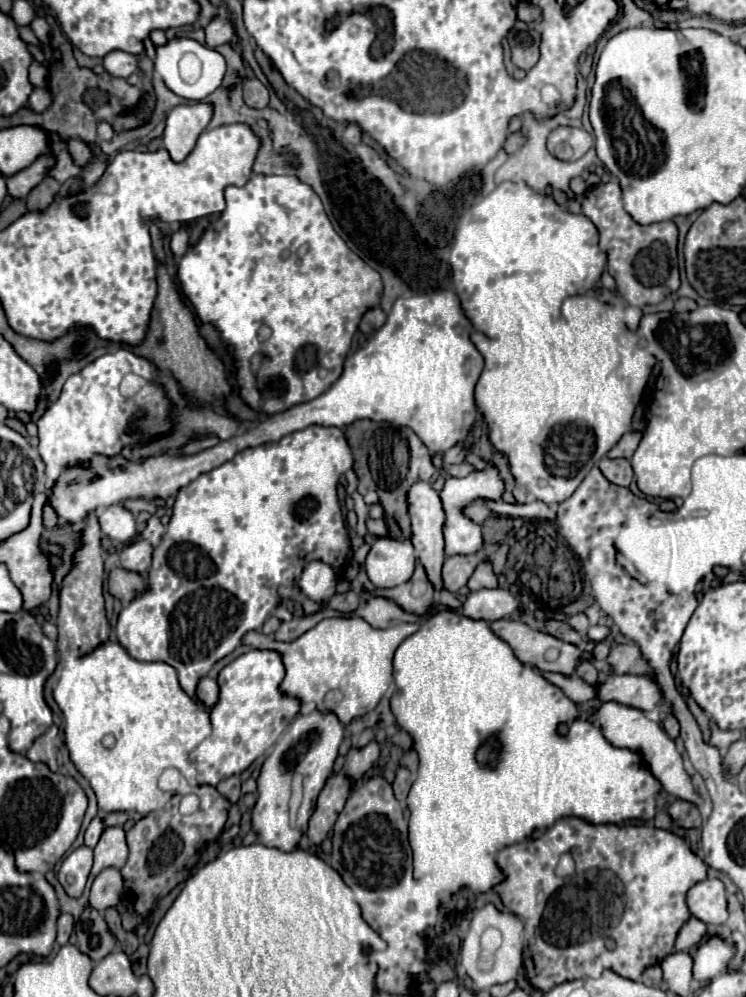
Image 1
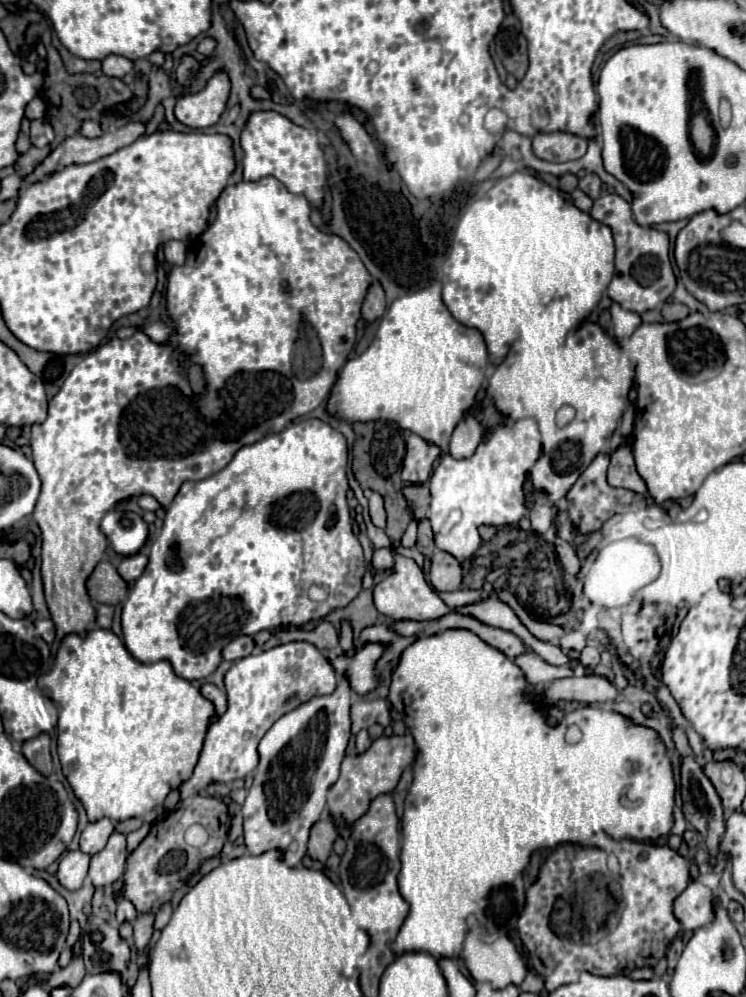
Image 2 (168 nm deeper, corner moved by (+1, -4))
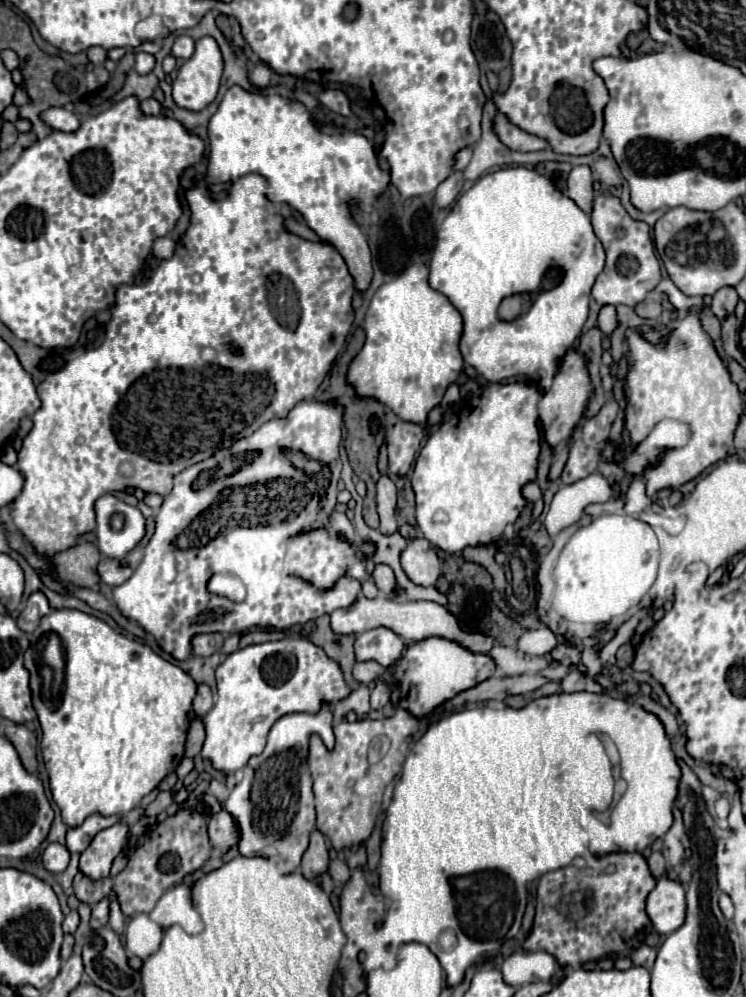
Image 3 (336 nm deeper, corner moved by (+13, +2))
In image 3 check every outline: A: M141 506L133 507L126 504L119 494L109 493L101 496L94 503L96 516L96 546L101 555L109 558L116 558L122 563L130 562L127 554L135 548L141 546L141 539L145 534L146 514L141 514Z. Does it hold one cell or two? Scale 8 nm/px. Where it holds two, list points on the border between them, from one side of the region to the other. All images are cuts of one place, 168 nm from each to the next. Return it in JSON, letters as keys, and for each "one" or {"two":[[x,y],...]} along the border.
{"A":"one"}

